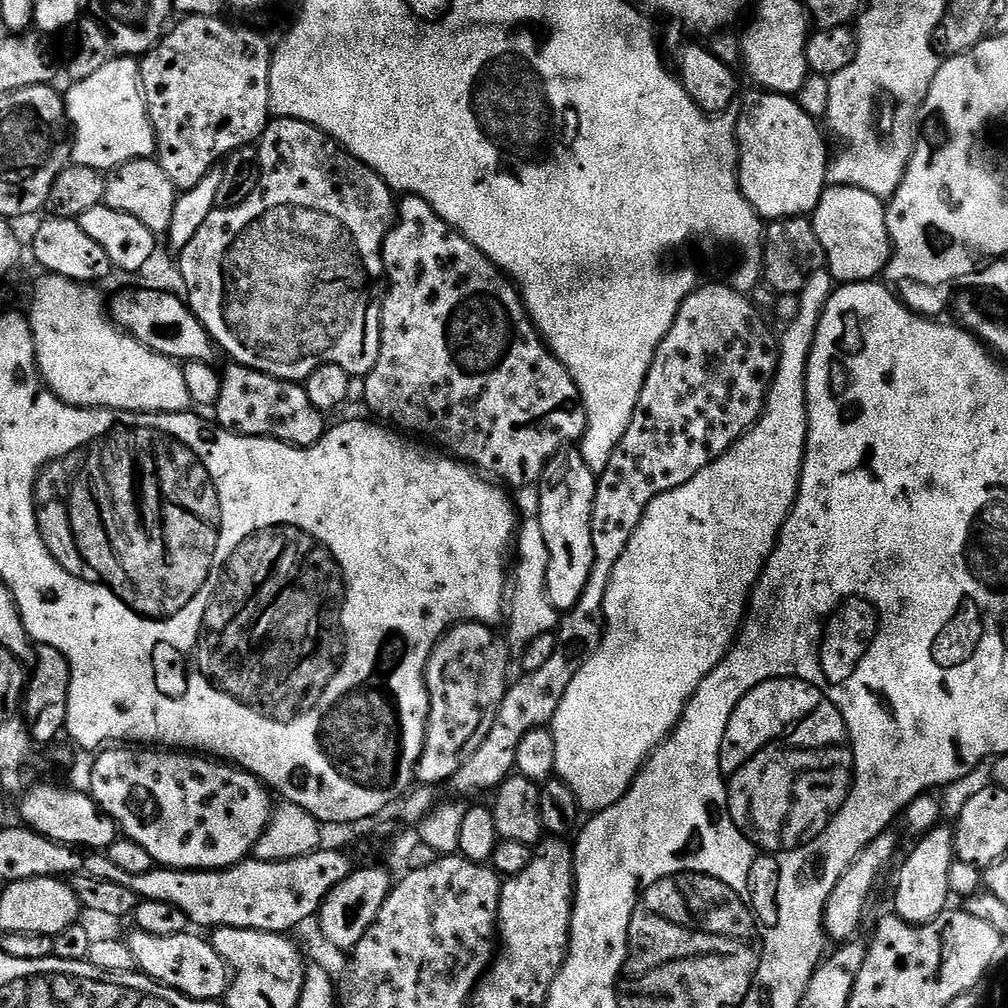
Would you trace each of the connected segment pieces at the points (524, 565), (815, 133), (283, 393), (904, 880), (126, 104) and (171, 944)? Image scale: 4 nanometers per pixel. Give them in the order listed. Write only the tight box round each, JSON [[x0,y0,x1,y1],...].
[[506,518,558,654],[736,90,830,219],[214,362,326,448],[895,826,956,924],[64,59,156,170],[126,930,230,1001]]

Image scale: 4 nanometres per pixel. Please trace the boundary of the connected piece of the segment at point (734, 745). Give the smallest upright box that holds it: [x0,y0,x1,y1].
[720,678,822,778]

